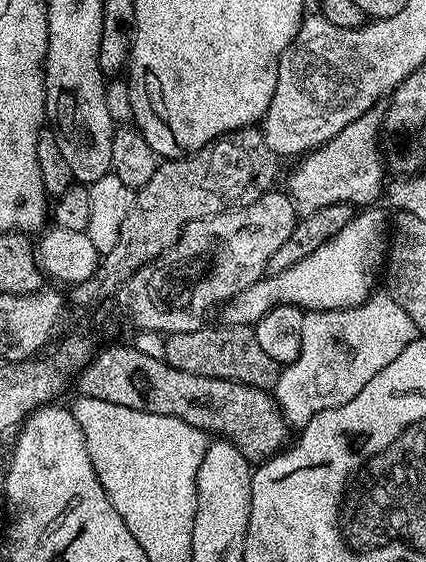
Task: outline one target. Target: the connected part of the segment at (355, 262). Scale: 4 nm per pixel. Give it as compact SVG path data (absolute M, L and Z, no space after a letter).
M372 205L352 214L349 225L345 225L345 229L341 229L341 233L337 233L337 237L325 241L325 245L321 245L321 249L313 249L313 253L309 253L309 257L303 257L301 261L297 261L297 265L289 265L289 269L276 275L266 274L253 285L249 285L249 289L237 293L237 297L233 297L228 303L223 304L221 308L222 322L227 325L254 325L261 317L265 317L265 313L269 313L269 309L282 303L301 307L304 312L336 311L342 307L356 307L371 298L373 294L371 286L375 283L375 274L378 271L380 274L389 250L389 215L386 215L381 208L383 207Z

